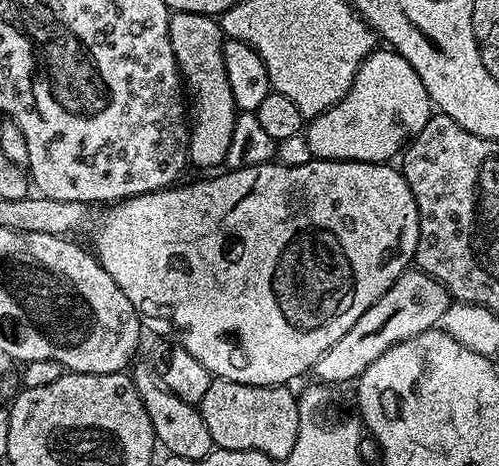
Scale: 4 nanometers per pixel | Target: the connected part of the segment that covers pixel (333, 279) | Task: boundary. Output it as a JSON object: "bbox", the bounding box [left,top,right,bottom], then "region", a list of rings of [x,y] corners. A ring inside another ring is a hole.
{"bbox":[92,160,418,386],"region":[[[271,160],[258,163],[255,166],[227,169],[226,174],[220,175],[219,178],[210,178],[207,182],[190,182],[187,186],[175,184],[165,190],[153,190],[147,194],[138,194],[134,198],[126,198],[122,202],[113,203],[107,209],[110,211],[99,220],[98,227],[94,230],[94,246],[92,245],[94,257],[102,265],[104,272],[108,272],[108,276],[112,276],[112,280],[116,280],[120,292],[124,292],[124,296],[128,296],[132,308],[136,308],[139,318],[142,319],[143,327],[149,333],[151,330],[154,336],[173,336],[178,345],[188,348],[188,352],[192,352],[192,356],[196,356],[196,360],[200,360],[200,364],[204,364],[204,368],[208,368],[208,372],[215,379],[223,382],[239,382],[249,386],[284,386],[293,383],[293,378],[298,378],[301,374],[309,375],[313,371],[316,360],[320,360],[320,356],[324,356],[324,352],[328,352],[328,348],[332,348],[332,344],[336,344],[336,340],[340,340],[340,336],[344,336],[344,332],[348,332],[348,328],[352,328],[352,324],[356,324],[356,320],[360,320],[360,316],[364,316],[364,312],[368,312],[368,308],[372,308],[372,304],[376,304],[376,300],[380,300],[380,296],[384,296],[384,292],[388,292],[388,288],[392,288],[392,284],[404,271],[411,269],[418,243],[418,209],[416,208],[416,200],[412,196],[412,188],[408,188],[401,169],[394,167],[393,170],[393,165],[380,162],[309,161],[303,166],[281,166],[278,160]]]}

